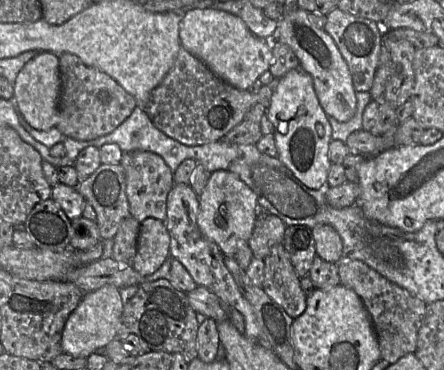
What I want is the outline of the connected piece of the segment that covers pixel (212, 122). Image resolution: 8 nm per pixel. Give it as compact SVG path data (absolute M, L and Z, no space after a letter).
M183 46L172 68L155 87L147 100L145 112L153 124L169 137L188 146L219 141L245 119L247 111L256 103L269 107L279 78L262 85L257 93L240 90L216 76L200 59Z

